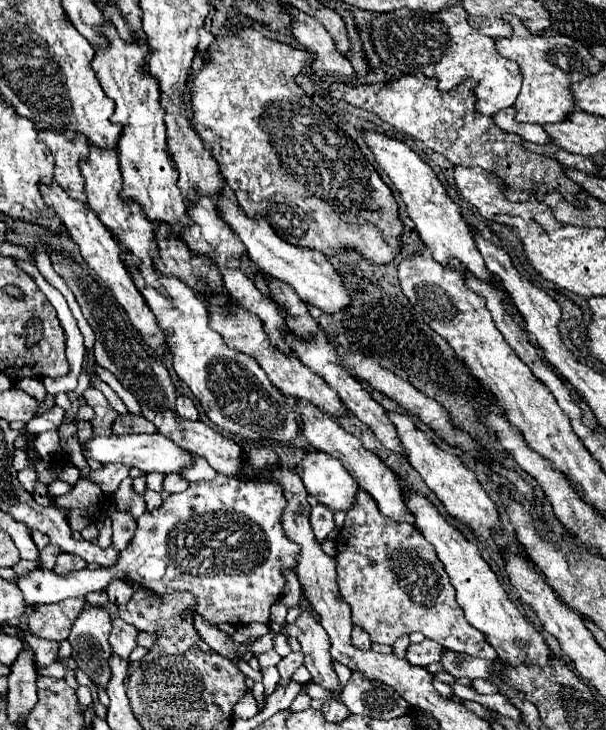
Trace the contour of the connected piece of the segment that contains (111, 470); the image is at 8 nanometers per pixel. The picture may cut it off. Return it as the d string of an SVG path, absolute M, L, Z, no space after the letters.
M104 464L100 470L92 470L92 482L96 482L104 494L114 494L120 482L128 476L128 466L124 464Z

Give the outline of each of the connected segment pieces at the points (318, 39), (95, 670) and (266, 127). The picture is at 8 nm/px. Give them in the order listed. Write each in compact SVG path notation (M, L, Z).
M292 8L292 16L294 16L294 28L292 28L294 38L312 54L314 72L328 72L342 76L354 74L352 64L338 52L336 42L318 20L296 8Z
M84 602L80 616L76 618L68 642L72 644L72 658L78 668L88 674L88 678L100 686L106 686L110 678L108 658L112 648L108 644L110 636L110 612L106 606Z
M244 28L244 30L238 30L234 38L230 36L224 36L224 38L216 38L214 44L208 46L206 54L212 58L212 64L206 64L204 68L200 68L200 72L196 72L194 76L194 82L192 82L192 126L196 128L196 132L202 136L202 140L210 146L216 162L220 164L220 172L226 180L226 184L234 190L236 194L236 200L238 204L244 208L247 216L254 218L254 214L262 214L264 220L276 230L276 234L280 238L284 238L286 242L290 244L296 244L296 246L304 246L304 248L314 248L314 250L320 250L320 252L334 252L334 248L340 248L340 246L346 246L346 248L356 248L358 252L362 252L368 260L376 262L376 264L386 264L390 262L396 252L400 250L400 242L398 242L398 236L402 234L402 222L398 220L398 206L396 206L396 200L390 192L390 188L382 182L380 174L374 170L374 166L364 158L362 150L356 146L356 142L344 134L332 120L330 116L298 86L296 82L296 76L302 72L304 64L308 62L310 54L306 50L296 50L296 48L290 48L286 44L280 44L280 42L274 42L274 40L268 40L266 36L262 36L258 30L254 28Z

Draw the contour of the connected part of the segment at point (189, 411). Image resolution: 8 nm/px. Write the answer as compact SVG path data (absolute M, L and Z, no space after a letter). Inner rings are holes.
M180 394L178 400L176 400L176 412L178 412L182 418L186 418L186 420L198 420L198 416L200 416L194 400L188 398L188 396L184 396L184 394Z

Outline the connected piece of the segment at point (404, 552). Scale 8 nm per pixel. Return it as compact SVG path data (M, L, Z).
M362 488L356 492L354 508L348 510L346 514L344 526L336 538L336 550L338 550L336 572L338 572L340 596L352 608L354 626L364 628L370 634L372 642L392 646L402 636L408 636L412 632L422 632L426 638L442 644L448 650L484 658L484 660L498 658L496 650L484 640L484 634L472 628L472 624L468 624L468 620L464 618L464 610L456 602L456 592L432 544L426 542L424 536L418 532L418 528L414 528L412 524L394 522L394 520L388 520L386 516L380 516L380 510L376 508L376 500L372 500L368 492L364 492Z

